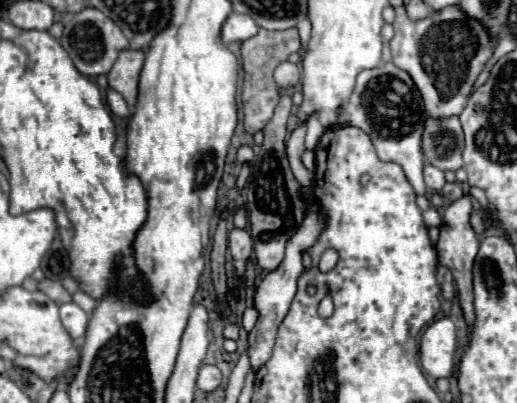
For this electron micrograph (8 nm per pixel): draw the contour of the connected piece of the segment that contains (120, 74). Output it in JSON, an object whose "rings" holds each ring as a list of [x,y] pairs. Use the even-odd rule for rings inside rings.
{"rings":[[[124,50],[120,52],[116,64],[108,72],[108,86],[124,96],[128,106],[132,108],[138,98],[138,76],[144,66],[142,50]]]}

